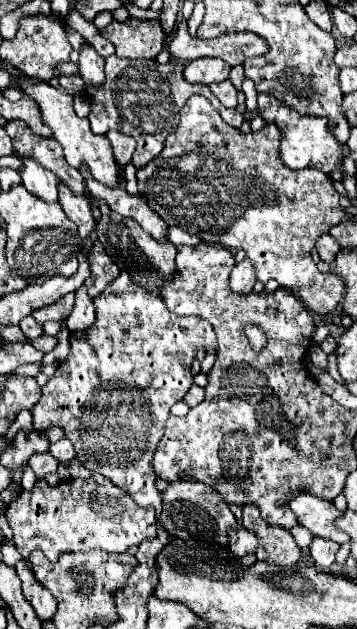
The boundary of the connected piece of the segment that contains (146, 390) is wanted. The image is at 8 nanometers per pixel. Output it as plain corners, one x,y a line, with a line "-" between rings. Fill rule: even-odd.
123,270
121,276
93,300
93,304
97,320
91,328
71,334
71,354
43,386
43,396
33,408
33,424
39,430
61,426
85,468
111,478
119,488
131,494
137,504
153,506
159,514
161,492
155,488
151,456
163,438
171,406
181,402
193,384
189,366
195,358
195,350
203,346
207,352
215,352
217,338
207,320
173,314
159,296
133,282
127,270

